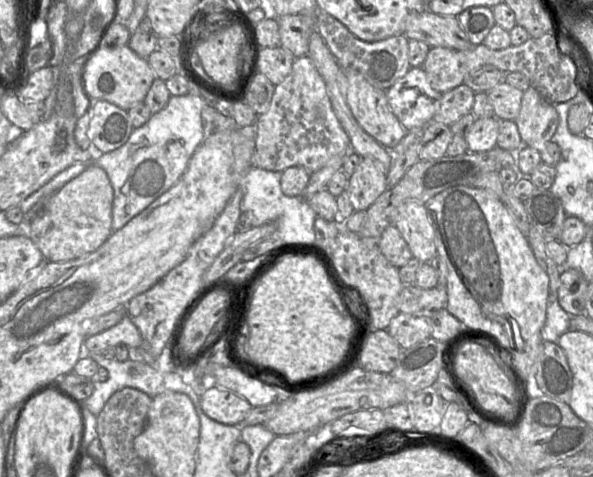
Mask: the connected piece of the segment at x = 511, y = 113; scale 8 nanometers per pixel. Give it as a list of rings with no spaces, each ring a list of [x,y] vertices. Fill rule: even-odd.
[[[506,81],[488,91],[489,101],[494,108],[494,117],[499,121],[514,121],[520,111],[523,93],[523,90],[510,85]]]

